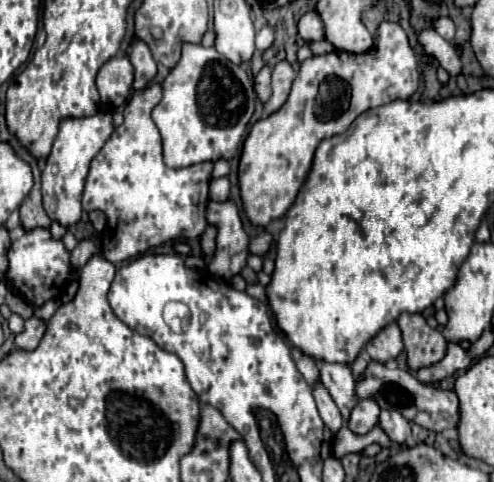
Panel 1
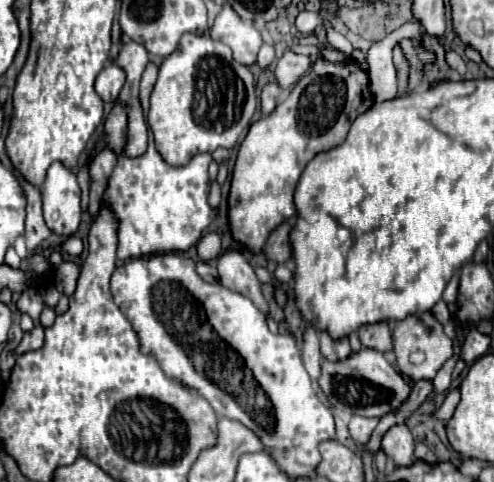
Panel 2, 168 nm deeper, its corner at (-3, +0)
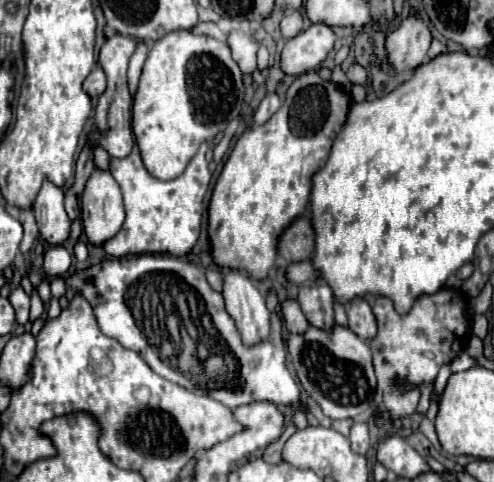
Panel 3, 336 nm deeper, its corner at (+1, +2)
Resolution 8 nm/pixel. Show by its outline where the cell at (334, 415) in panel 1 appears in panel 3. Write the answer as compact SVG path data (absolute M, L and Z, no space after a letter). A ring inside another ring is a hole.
M286 299L280 303L280 309L282 309L282 321L284 321L284 327L292 333L304 333L308 329L308 321L298 305L296 299Z

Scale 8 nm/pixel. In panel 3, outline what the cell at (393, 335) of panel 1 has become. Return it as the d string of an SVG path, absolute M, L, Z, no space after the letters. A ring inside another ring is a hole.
M356 297L350 301L350 307L346 307L348 313L348 327L362 339L372 339L376 335L376 319L374 313L364 297Z

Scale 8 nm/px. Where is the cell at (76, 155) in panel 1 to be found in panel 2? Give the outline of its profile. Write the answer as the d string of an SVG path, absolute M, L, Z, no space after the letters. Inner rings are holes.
M56 161L50 165L46 181L40 185L40 191L44 201L46 225L54 233L70 237L78 229L82 217L82 191L76 173L64 163Z

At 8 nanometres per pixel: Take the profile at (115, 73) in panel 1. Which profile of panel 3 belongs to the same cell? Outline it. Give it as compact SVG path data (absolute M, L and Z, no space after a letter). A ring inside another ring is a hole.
M94 65L92 71L90 71L90 75L84 79L82 87L84 87L84 91L92 99L98 99L104 93L104 89L106 89L106 75L104 75L104 71L98 65Z

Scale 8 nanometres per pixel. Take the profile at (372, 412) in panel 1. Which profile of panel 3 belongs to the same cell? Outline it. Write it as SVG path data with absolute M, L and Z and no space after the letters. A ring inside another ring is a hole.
M356 421L356 423L352 425L350 445L352 445L352 449L354 449L356 453L360 453L360 455L366 455L366 451L370 449L369 428L366 427L364 423Z

